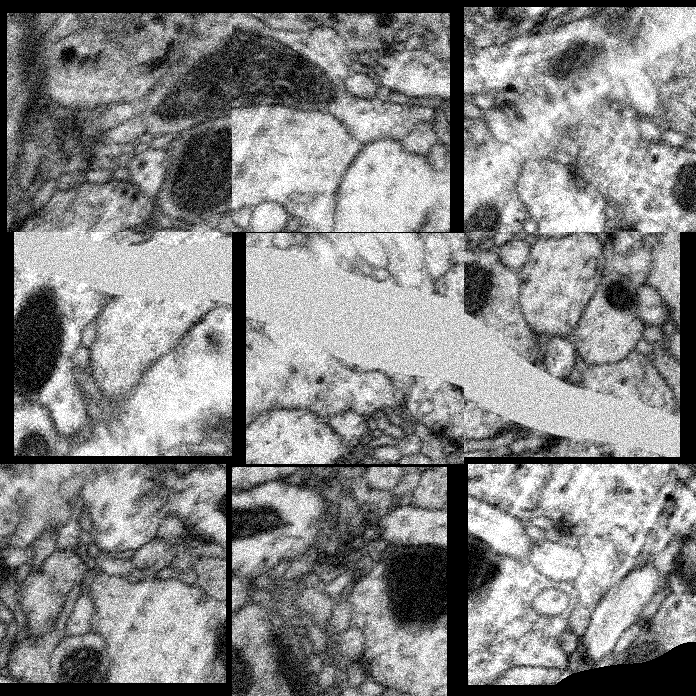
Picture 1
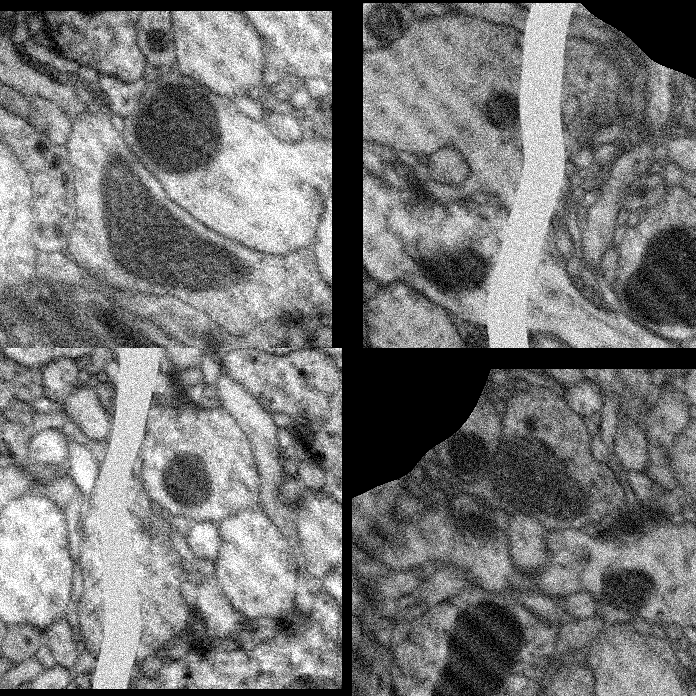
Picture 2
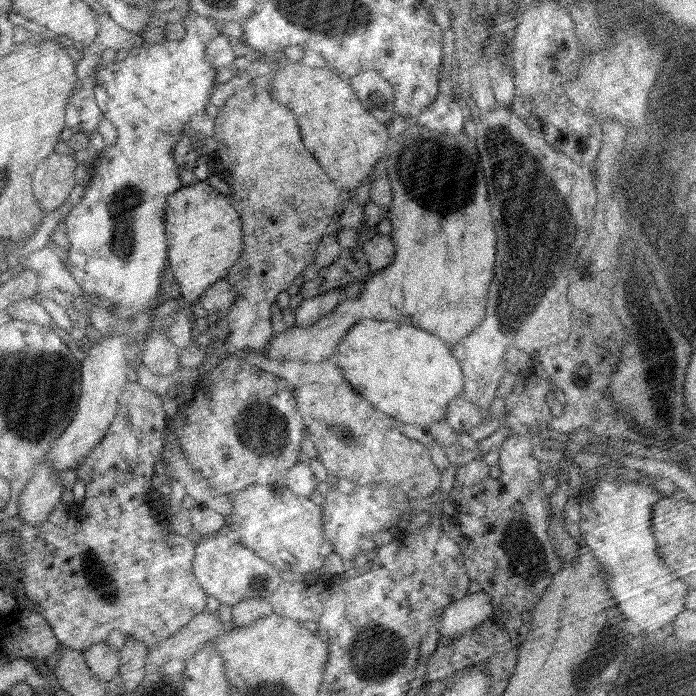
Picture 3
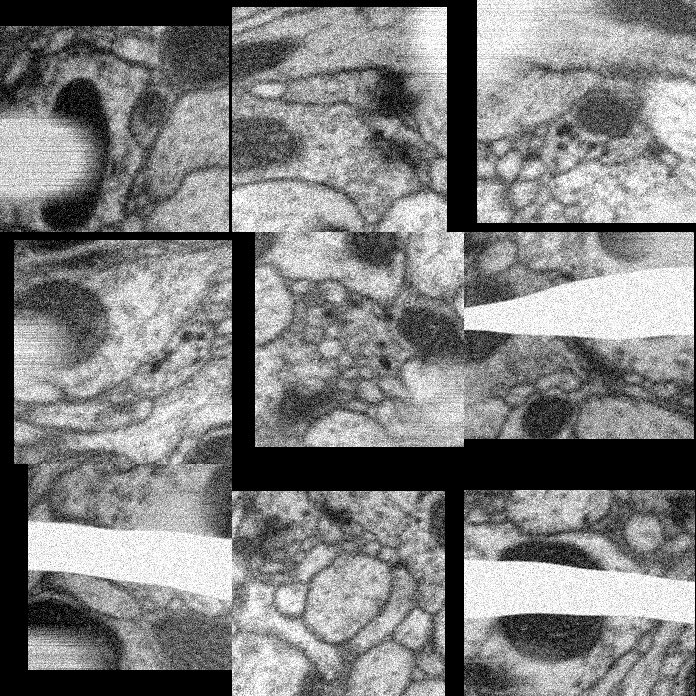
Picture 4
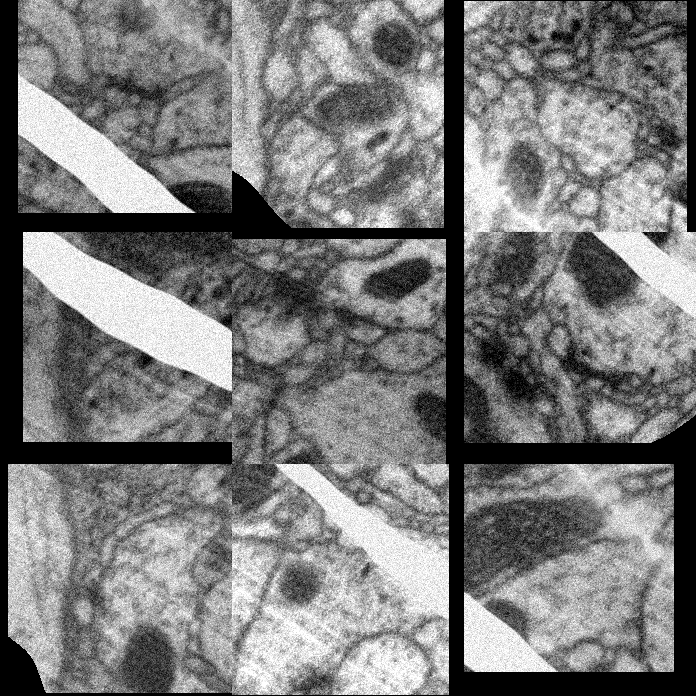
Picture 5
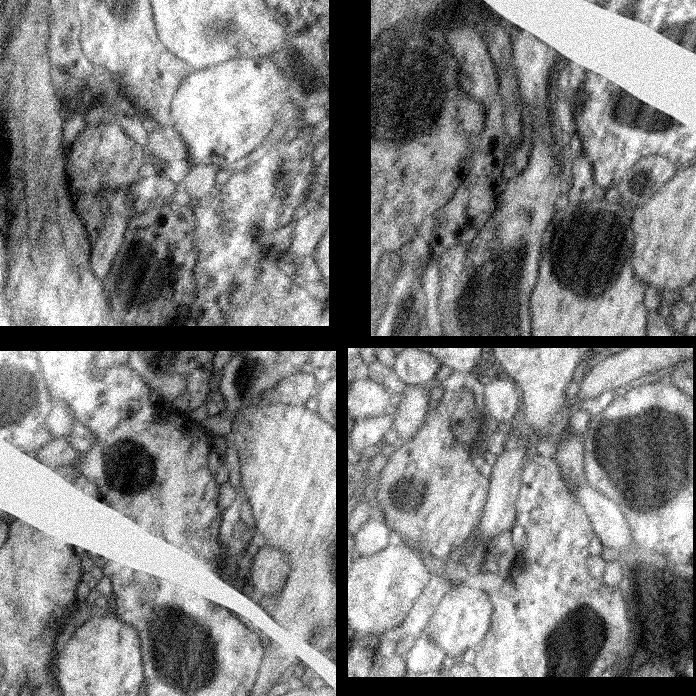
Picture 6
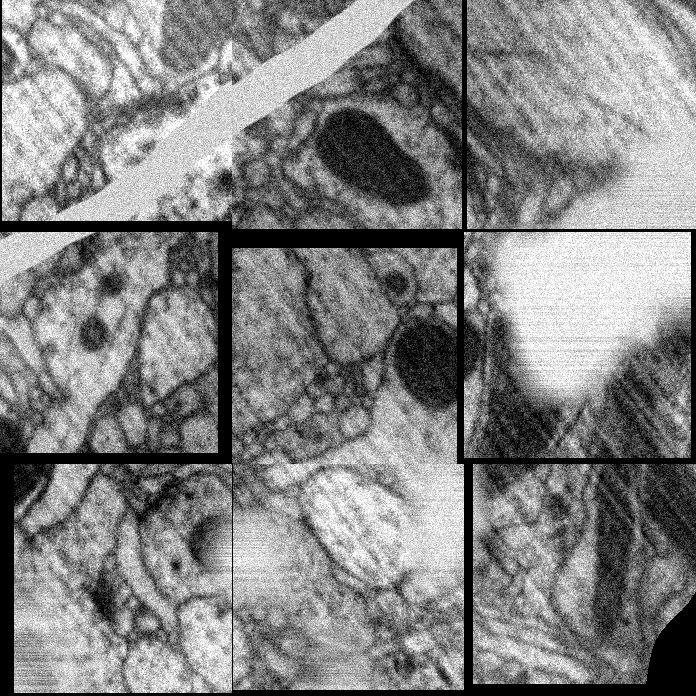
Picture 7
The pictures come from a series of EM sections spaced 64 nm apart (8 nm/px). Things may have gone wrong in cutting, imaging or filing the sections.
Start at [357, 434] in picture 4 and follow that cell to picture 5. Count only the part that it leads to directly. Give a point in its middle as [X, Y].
[379, 673]

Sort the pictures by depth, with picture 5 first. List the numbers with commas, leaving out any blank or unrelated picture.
5, 1, 3, 7, 2, 6, 4

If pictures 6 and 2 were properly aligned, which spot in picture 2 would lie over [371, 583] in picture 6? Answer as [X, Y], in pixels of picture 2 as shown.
[243, 574]

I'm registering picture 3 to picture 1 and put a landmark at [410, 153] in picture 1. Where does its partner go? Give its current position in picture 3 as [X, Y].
[440, 400]

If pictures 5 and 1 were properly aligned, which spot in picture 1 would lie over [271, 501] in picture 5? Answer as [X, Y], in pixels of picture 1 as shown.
[223, 214]

